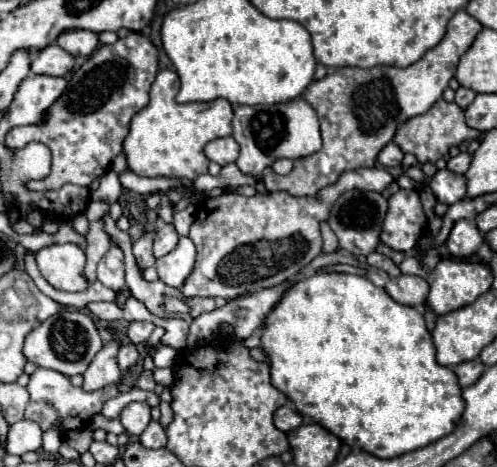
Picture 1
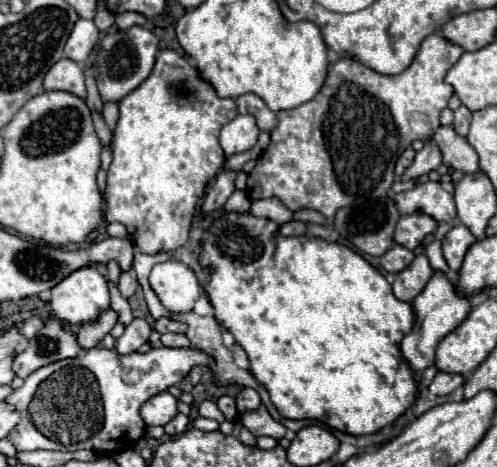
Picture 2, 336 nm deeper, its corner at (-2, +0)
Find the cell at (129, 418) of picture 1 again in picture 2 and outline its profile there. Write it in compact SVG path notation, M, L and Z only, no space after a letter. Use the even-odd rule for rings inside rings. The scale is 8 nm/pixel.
M159 392L141 406L139 414L145 426L165 426L177 414L177 398L169 392Z

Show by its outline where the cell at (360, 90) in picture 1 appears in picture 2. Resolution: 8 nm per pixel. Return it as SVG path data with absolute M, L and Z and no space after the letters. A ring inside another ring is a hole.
M431 34L423 40L415 60L397 76L379 74L351 58L341 58L329 66L327 80L319 94L293 110L277 112L279 124L271 132L271 142L259 156L247 178L247 194L251 200L279 198L289 210L313 208L325 218L333 218L337 208L349 206L355 198L383 198L391 188L397 156L411 146L413 140L427 142L439 128L441 110L453 96L453 86L445 82L447 72L461 58L463 48L443 34Z

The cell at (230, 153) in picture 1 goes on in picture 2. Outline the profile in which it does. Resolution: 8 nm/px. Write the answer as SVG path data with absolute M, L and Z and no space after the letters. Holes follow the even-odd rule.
M239 114L237 118L233 118L229 124L221 128L219 144L225 156L241 154L257 144L257 136L259 136L259 128L255 124L255 118L251 118L249 114L245 116Z

